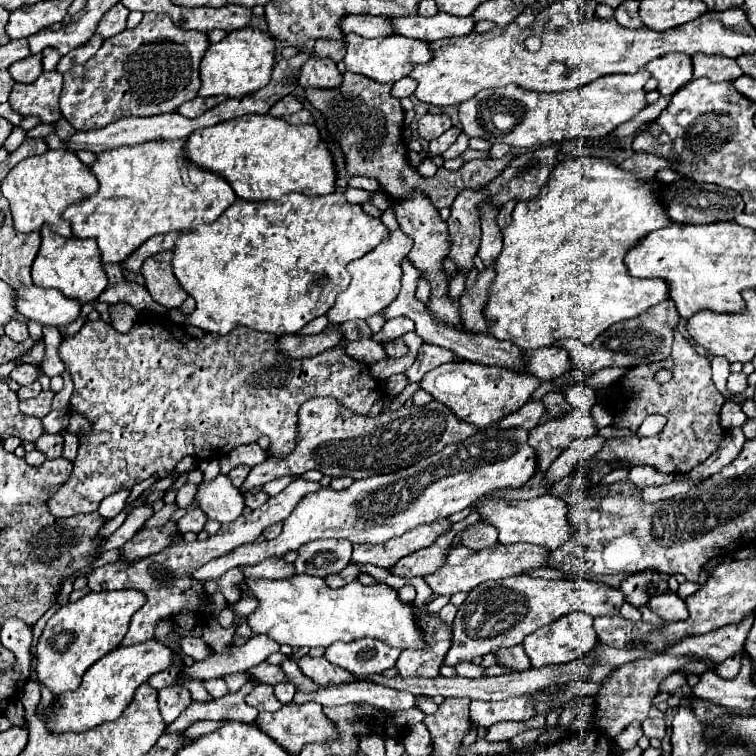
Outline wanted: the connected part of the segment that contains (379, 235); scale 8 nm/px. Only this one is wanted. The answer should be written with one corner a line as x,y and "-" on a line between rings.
292,192
278,200
266,202
236,200
218,220
212,224
202,224
176,240
172,272
182,290
196,300
196,310
190,318
172,320
182,320
184,324
192,324
220,336
238,326
272,332
276,336
296,334
308,322
326,314
328,308
332,308
336,294
350,284
346,266
374,250
386,236
388,228
380,218
368,216
362,206
346,202
344,194
338,192
314,198

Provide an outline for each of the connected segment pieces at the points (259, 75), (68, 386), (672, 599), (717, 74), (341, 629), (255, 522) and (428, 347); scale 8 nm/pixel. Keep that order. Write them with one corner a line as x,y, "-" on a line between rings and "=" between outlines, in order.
242,28
230,32
222,42
212,44
200,64
200,80
202,86
198,94
202,98
208,96
228,96
228,98
242,98
248,96
260,88
264,88
270,82
272,66
274,66
274,38
262,30
254,28
=
64,370
62,378
64,378
64,388
58,394
54,394
52,408
68,408
68,400
70,400
70,394
72,394
72,378
70,378
70,372
=
658,594
652,596
648,602
648,608
658,614
664,622
674,622
674,620
686,620
688,618
688,606
684,604
678,594
=
696,54
692,56
694,64
694,78
708,78
712,82
724,82
724,80
736,80
744,72
736,64
736,60
726,56
706,56
=
294,574
284,580
242,580
238,588
258,600
256,612
246,618
252,634
264,634
278,644
288,644
292,648
326,648
336,640
352,642
372,636
400,650
424,648
422,632
414,624
414,610
406,602
400,602
396,590
386,584
364,586
356,580
332,590
324,578
=
298,478
296,482
292,482
284,492
272,496
268,500
268,504
264,504
262,508
256,508
252,510
250,514
246,516
240,516
240,520
234,520
232,524
222,524
222,528
210,536
208,540
200,542
180,542
180,544
174,544
174,546
168,546
164,548
162,552
150,556
150,558
144,558
144,560
138,560
138,562
132,562
132,564
126,564
126,562
114,562
114,564
106,564
102,568
96,568
90,576
88,576
88,586
92,592
102,592
102,590
122,590
122,588
134,588
134,590
140,590
144,596
146,596
146,606
150,606
150,614
146,614
146,610
142,608
140,614
134,614
132,618
132,626
126,634
126,638
122,640
122,646
130,646
130,644
140,644
140,642
146,642
146,640
152,640
154,638
154,626
158,620
164,620
164,618
174,618
176,614
180,612
192,612
196,614
198,610
198,616
204,616
208,612
208,602
210,602
210,596
204,592
204,584
190,578
190,574
200,568
202,564
214,560
216,556
222,556
242,544
250,544
250,542
256,542
256,538
260,536
260,532
276,522
282,522
286,520
286,516
290,516
290,512
294,510
294,506
306,496
306,494
312,494
320,488
318,482
308,482
308,480
302,480
=
422,344
420,350
418,350
418,356
416,356
416,362
406,370
406,378
408,382
420,382
422,376
440,366
440,364
446,364
446,362
452,362
456,360
456,354
454,352
448,352
440,346
434,346
434,344

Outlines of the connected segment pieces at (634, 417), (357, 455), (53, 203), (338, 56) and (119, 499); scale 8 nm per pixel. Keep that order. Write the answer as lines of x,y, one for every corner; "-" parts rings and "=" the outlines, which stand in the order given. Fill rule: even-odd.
674,330
674,346
672,354
656,364
648,366
636,366
630,368
628,374
622,378
622,384
614,388
614,394
610,398
602,398
602,404
612,410
614,416
618,416
616,428
628,428
632,430
632,436
628,438
610,438
604,442
602,450
590,460
594,462
606,462
612,464
616,460
624,460
630,466
648,464
664,474
678,474
678,472
690,472
694,466
702,464
720,444
724,438
724,430
720,428
720,408
724,404
724,396
716,390
710,374
710,360
708,356
702,356
696,352
690,340
686,340
680,330
-
658,370
670,370
672,380
666,384
656,382
-
650,414
662,414
666,416
666,426
660,434
652,438
638,438
636,430
=
312,398
306,400
298,412
296,448
280,460
268,458
266,462
254,466
240,490
252,490
282,476
300,476
308,470
320,470
326,476
350,478
396,472
408,468
416,460
440,452
446,444
462,442
476,432
478,430
474,426
452,416
452,410
436,400
424,408
412,404
378,416
364,416
340,406
338,400
=
48,150
40,156
26,158
18,162
2,180
2,194
10,202
14,226
18,232
36,232
42,228
42,224
48,224
64,238
72,236
72,228
68,220
62,218
62,212
70,204
95,194
98,188
98,180
92,170
82,164
74,152
68,150
=
316,40
314,56
318,58
332,58
334,62
340,62
344,58
346,44
342,40
=
120,490
120,492
110,494
108,498
104,498
104,500
102,500
102,504
100,504
100,508
98,508
100,516
104,516
104,520
106,520
106,522
108,522
108,520
112,520
114,516
118,516
118,514
122,512
122,508
124,508
124,502
126,502
128,494
130,494
128,490

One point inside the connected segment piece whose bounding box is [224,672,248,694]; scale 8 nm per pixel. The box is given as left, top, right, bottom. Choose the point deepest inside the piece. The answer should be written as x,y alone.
236,681

